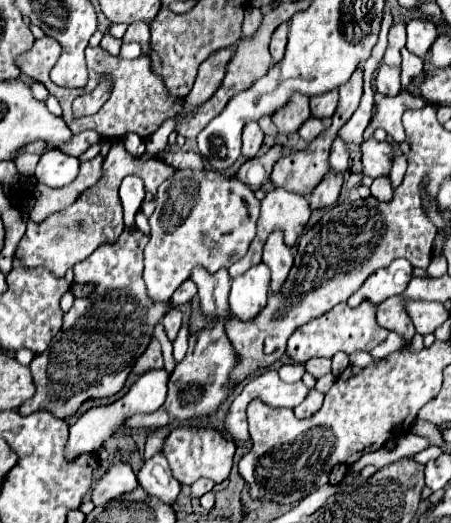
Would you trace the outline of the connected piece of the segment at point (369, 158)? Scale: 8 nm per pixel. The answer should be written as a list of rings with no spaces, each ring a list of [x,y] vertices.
[[[368,139],[362,143],[362,165],[364,165],[364,175],[376,179],[380,175],[390,173],[390,165],[394,159],[394,151],[390,143],[380,143],[376,139]]]

